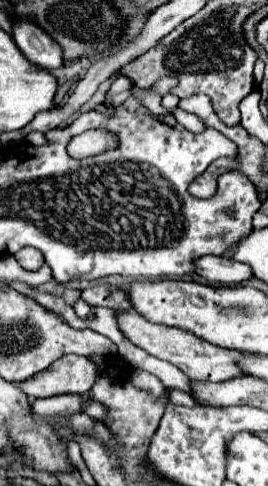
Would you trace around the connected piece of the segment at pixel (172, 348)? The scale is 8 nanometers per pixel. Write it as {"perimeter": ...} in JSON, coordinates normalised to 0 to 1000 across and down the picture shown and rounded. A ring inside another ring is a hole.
{"perimeter":[[[504,636],[489,640],[437,640],[437,669],[459,681],[459,689],[511,714],[541,718],[549,726],[563,726],[586,739],[631,743],[653,755],[675,755],[675,763],[690,763],[690,772],[705,780],[735,780],[735,784],[840,784],[840,780],[869,780],[899,772],[899,759],[877,751],[892,726],[862,722],[862,718],[825,718],[810,710],[787,710],[780,702],[713,689],[705,681],[675,681],[675,677],[646,677],[623,669],[586,669],[549,660],[541,652],[526,652]]]}

